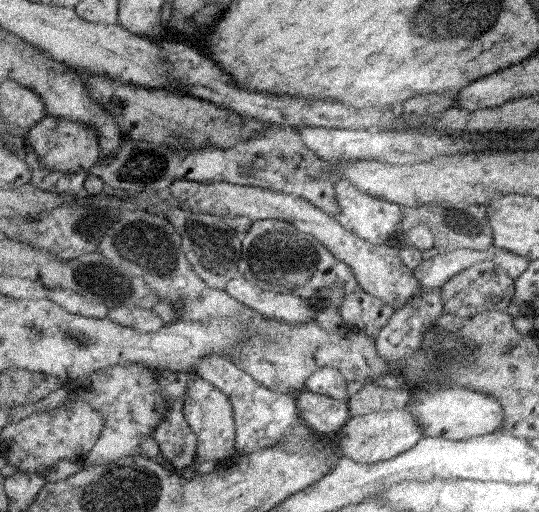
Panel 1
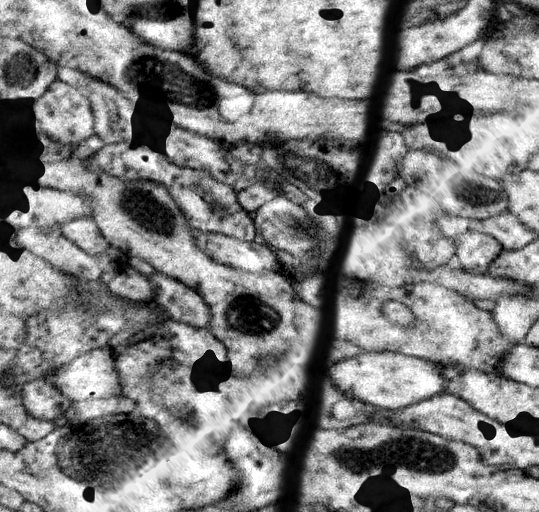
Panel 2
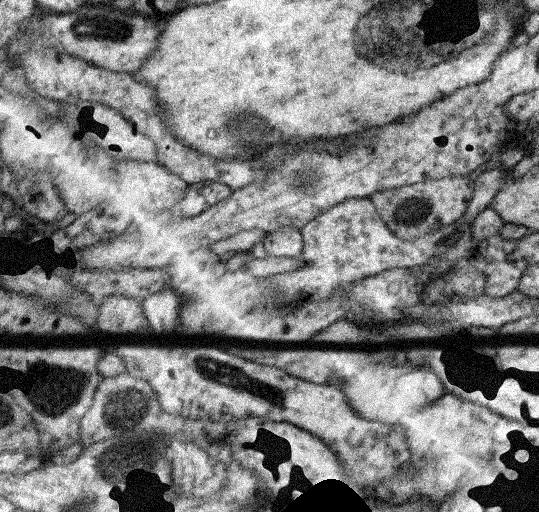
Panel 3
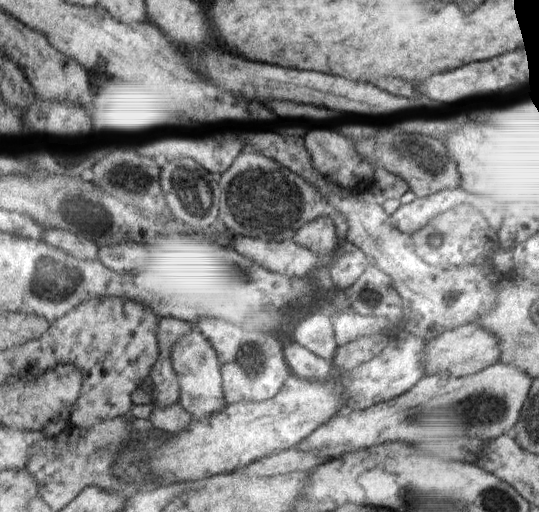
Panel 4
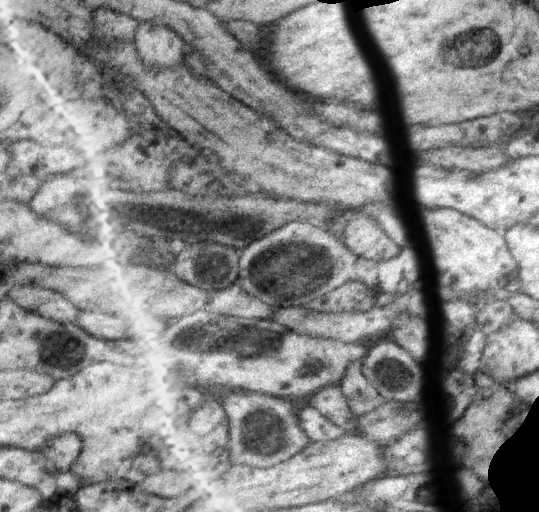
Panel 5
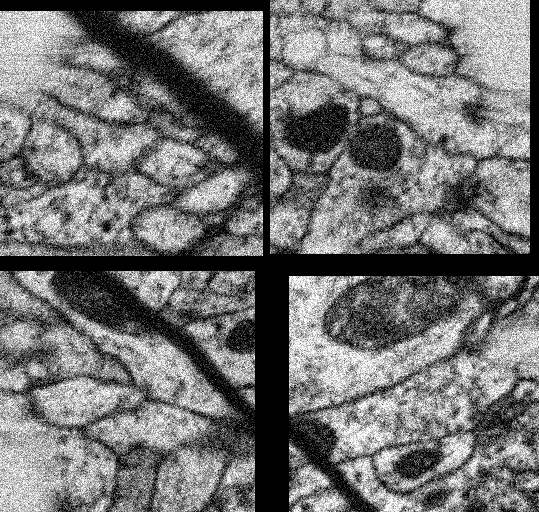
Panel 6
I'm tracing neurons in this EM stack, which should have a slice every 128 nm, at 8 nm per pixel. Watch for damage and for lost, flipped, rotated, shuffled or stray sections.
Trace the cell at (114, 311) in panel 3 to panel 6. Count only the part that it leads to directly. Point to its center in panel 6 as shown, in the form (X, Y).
(405, 28)

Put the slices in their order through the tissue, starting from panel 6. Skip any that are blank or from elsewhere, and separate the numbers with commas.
6, 3, 2, 1, 4, 5

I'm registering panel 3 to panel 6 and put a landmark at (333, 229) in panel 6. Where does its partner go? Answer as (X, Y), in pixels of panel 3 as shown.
(85, 496)

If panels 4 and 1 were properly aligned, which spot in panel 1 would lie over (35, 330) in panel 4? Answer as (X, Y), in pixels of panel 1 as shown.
(53, 383)

